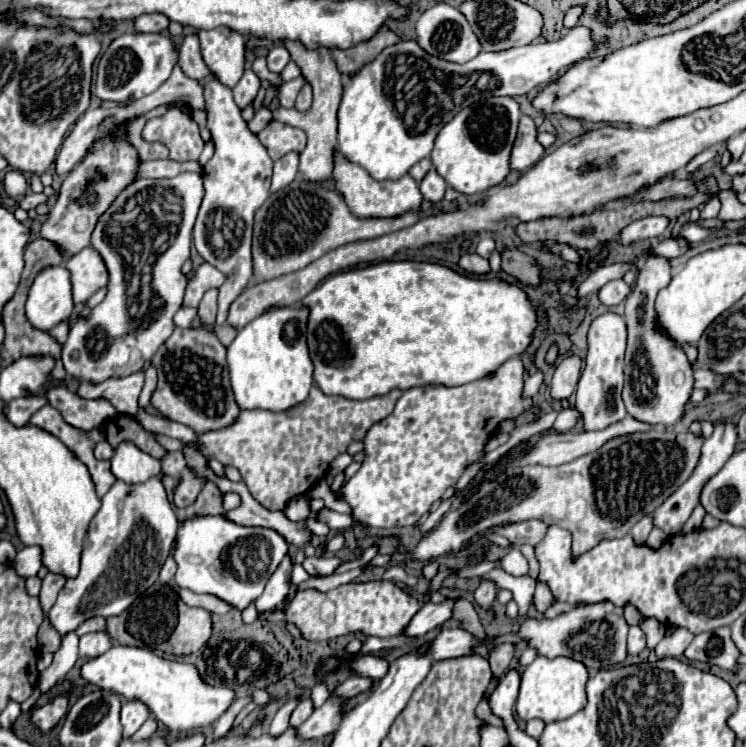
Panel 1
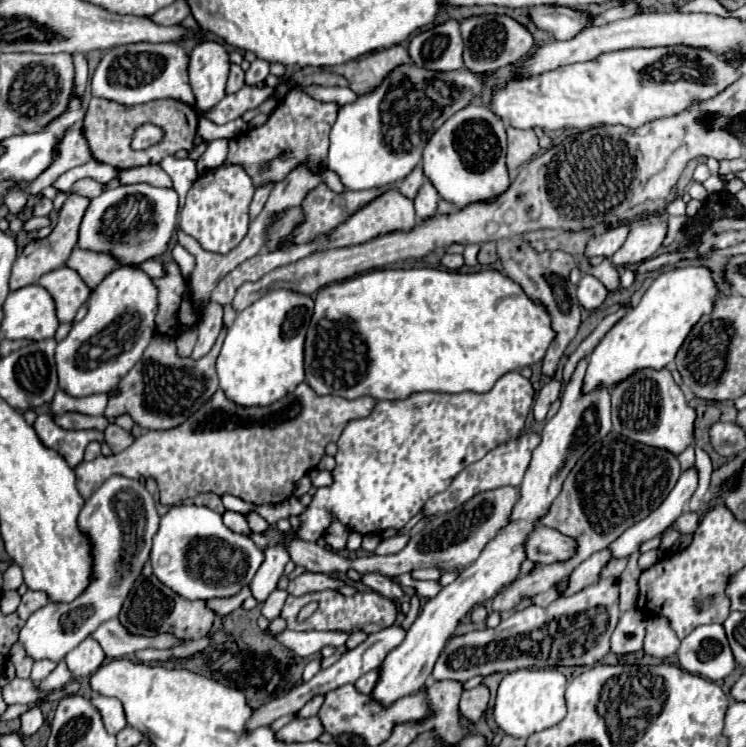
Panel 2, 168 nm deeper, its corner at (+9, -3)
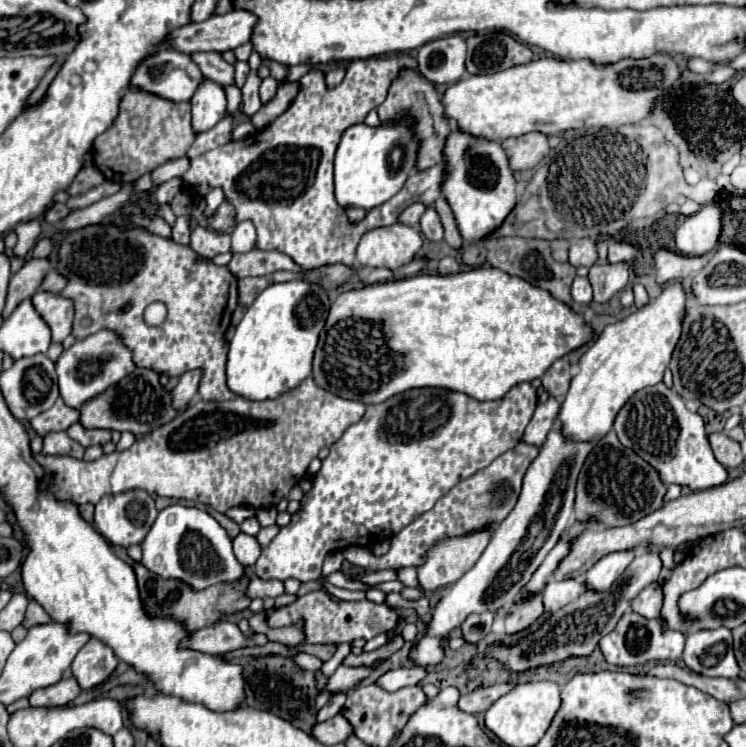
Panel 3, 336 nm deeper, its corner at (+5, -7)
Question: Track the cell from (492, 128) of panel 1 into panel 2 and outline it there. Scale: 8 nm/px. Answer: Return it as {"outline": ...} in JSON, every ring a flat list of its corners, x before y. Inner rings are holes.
{"outline":[[465,106,455,112,431,136,423,150,423,172,435,186,439,196,463,208,477,200,491,200,509,186,505,168,505,122,487,106]]}

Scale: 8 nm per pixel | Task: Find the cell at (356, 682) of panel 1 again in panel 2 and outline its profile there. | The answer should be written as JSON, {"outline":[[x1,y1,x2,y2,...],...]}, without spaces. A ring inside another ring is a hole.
{"outline":[[371,670,371,672,367,672,365,676,361,676,361,678,355,682,355,688,357,688,361,694,369,694,369,692,373,690,377,678,379,678,379,672,377,672,377,670]]}

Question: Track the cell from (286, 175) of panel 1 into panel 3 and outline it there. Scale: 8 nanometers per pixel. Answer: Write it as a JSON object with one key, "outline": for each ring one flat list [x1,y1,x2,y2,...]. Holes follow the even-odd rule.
{"outline":[[241,222,231,232,231,252,249,252,255,248,255,226,251,222]]}

